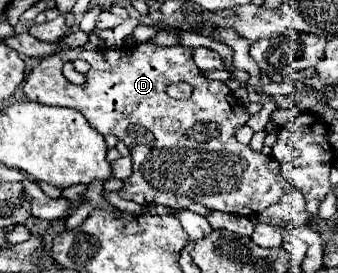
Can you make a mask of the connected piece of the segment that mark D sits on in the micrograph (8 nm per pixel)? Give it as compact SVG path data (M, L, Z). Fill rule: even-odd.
M151 41L139 43L137 47L125 49L101 49L101 51L85 51L85 49L63 49L63 53L55 53L55 57L43 59L25 79L23 97L27 101L35 101L41 105L53 107L73 107L85 115L89 125L97 129L101 135L115 135L121 139L127 149L131 149L133 159L133 175L125 181L121 189L121 197L127 201L135 201L139 205L167 205L173 209L189 207L191 203L201 203L209 209L217 209L231 215L257 215L279 199L293 187L279 169L279 163L273 157L267 157L259 151L253 151L247 145L241 145L235 139L235 131L243 127L249 119L243 103L233 99L229 87L221 81L209 81L203 77L203 71L193 63L193 49L183 45L159 47ZM67 59L85 59L91 69L87 73L85 85L69 83L61 67ZM185 81L193 87L193 95L187 101L171 99L167 95L167 87L171 83Z

